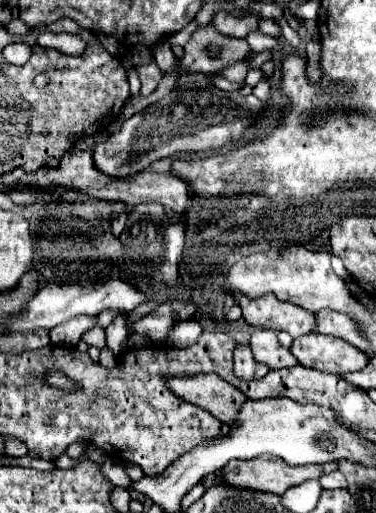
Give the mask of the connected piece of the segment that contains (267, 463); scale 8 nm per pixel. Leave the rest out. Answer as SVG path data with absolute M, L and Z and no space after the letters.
M263 454L247 462L231 460L219 470L219 480L221 484L231 484L235 490L271 492L281 496L287 488L305 480L317 480L321 474L321 466L289 466L271 454Z

